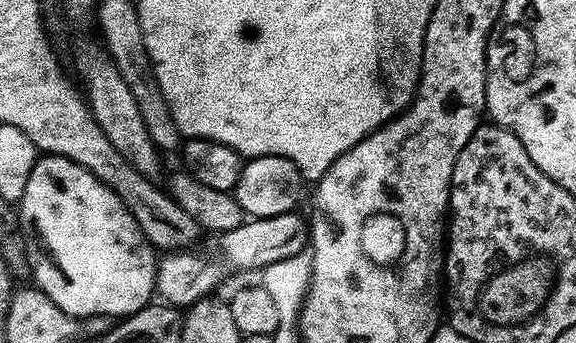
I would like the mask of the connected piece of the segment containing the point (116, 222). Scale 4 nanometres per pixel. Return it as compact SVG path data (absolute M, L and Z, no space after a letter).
M42 154L32 168L32 176L28 176L24 196L16 209L26 241L28 270L31 275L34 273L33 285L45 292L61 310L79 320L95 316L121 320L151 305L153 298L150 297L155 297L158 281L156 251L116 192L92 176L88 168L64 156Z

